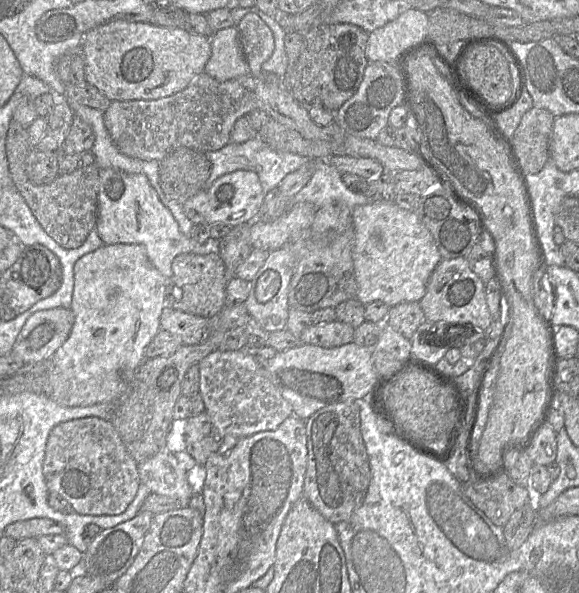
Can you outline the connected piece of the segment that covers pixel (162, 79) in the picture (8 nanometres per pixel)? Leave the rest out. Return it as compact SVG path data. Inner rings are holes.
M116 20L86 32L83 36L81 54L87 83L96 87L110 101L156 100L182 91L204 72L211 56L211 38L191 34L182 28Z

